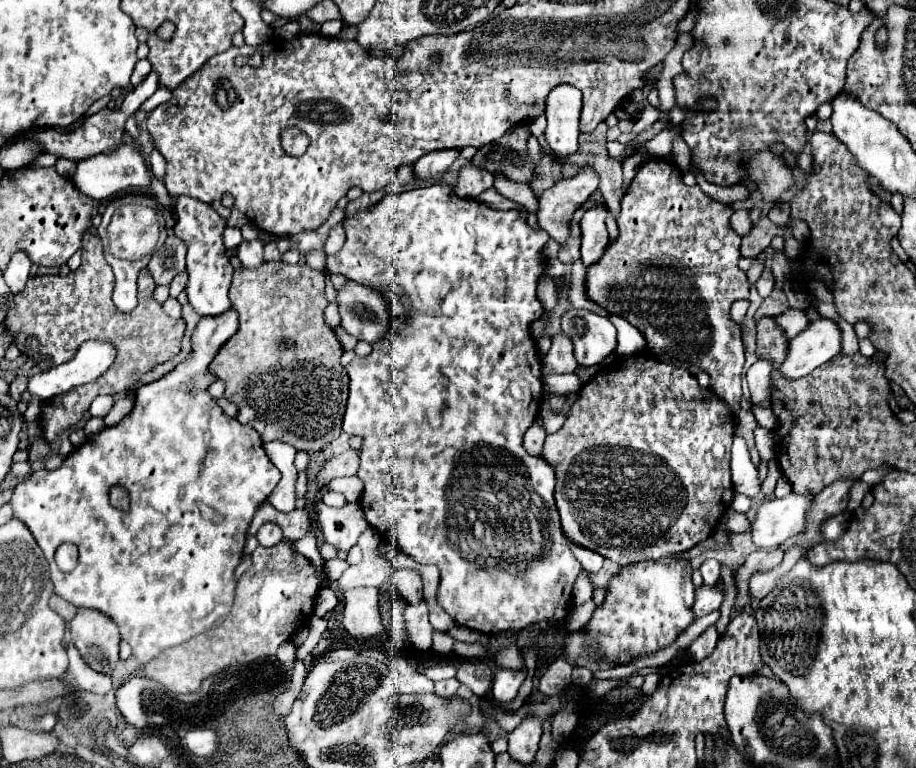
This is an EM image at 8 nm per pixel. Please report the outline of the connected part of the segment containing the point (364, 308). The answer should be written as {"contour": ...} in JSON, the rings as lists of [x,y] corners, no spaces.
{"contour":[[[348,280],[336,292],[336,302],[340,308],[342,328],[356,340],[374,344],[384,338],[384,334],[390,330],[390,324],[394,322],[388,310],[390,302],[386,302],[386,298],[382,298],[382,294],[374,292],[372,288],[352,280]]]}

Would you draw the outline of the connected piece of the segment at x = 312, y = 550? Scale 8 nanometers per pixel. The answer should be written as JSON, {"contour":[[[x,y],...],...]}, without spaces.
{"contour":[[[310,530],[310,532],[306,534],[306,538],[296,540],[292,546],[294,546],[296,552],[304,554],[304,556],[316,566],[316,576],[318,576],[320,584],[322,584],[322,586],[328,586],[330,580],[328,580],[326,574],[324,574],[324,560],[322,560],[322,556],[320,556],[318,550],[316,550],[316,536],[314,536],[314,530]]]}

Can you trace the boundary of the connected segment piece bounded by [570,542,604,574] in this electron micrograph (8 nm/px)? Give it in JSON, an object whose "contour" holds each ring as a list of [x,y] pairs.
{"contour":[[[570,542],[570,548],[574,550],[576,558],[580,560],[582,568],[584,568],[586,572],[590,572],[590,574],[596,574],[596,572],[602,568],[602,562],[604,562],[604,558],[602,558],[600,554],[594,554],[592,550],[582,550],[582,546],[574,546],[572,542]]]}

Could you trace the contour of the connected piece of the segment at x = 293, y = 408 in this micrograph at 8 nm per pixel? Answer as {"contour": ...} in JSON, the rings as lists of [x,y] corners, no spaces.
{"contour":[[[264,262],[258,268],[234,270],[230,300],[240,314],[240,328],[216,354],[210,364],[210,372],[226,382],[224,398],[238,404],[238,422],[252,426],[264,442],[278,440],[292,444],[296,450],[310,452],[322,450],[342,432],[342,414],[348,398],[348,374],[340,364],[344,350],[336,340],[336,334],[324,324],[324,308],[328,306],[324,284],[326,274],[304,262],[294,266],[284,262]]]}

